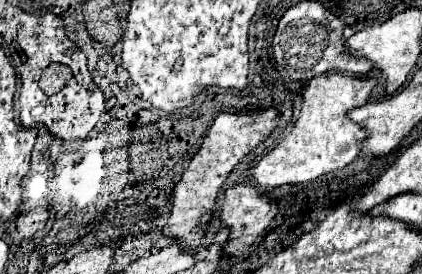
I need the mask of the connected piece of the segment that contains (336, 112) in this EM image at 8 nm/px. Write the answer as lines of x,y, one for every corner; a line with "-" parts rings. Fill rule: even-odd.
341,73
313,77
307,87
303,87
301,111
293,127
275,149
263,153
263,157
251,167
253,183
263,189
305,183
355,161
361,155
359,143
367,137
367,133
359,125
353,125
345,113
353,107
365,105
373,95
375,83
375,79
359,79
355,75

